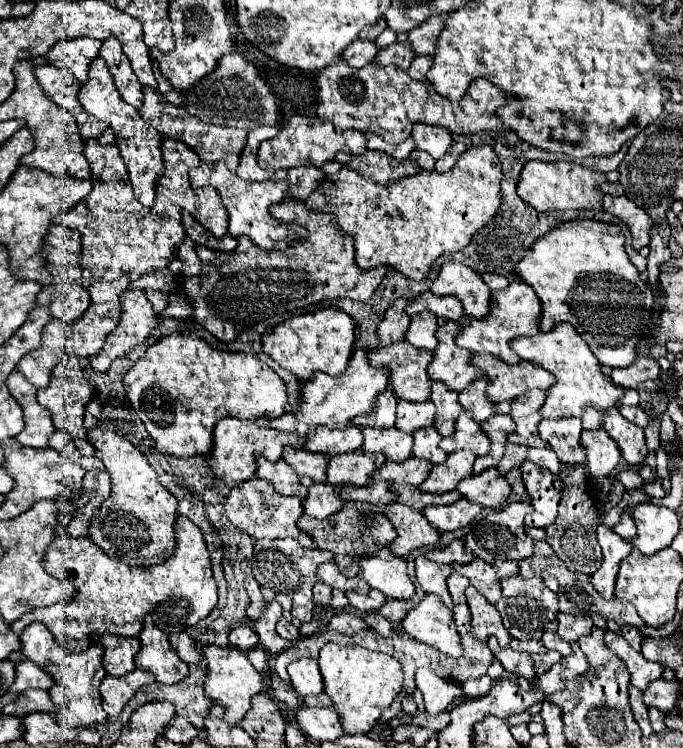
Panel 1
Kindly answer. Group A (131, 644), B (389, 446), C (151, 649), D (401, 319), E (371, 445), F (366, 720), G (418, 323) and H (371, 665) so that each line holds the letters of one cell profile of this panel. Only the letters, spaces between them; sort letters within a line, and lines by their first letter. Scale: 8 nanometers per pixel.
A
B E
C
D
F H
G

